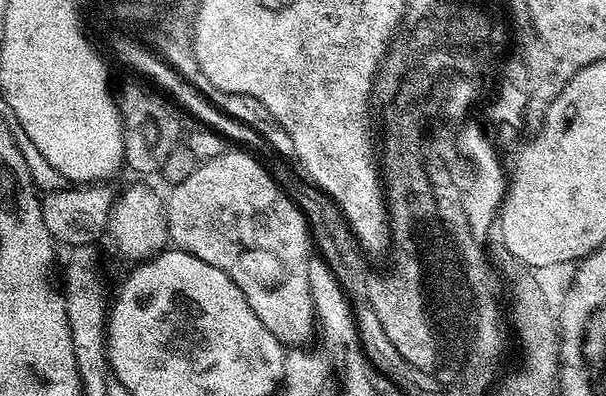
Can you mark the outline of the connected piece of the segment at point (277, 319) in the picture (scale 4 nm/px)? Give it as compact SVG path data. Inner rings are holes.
M227 150L220 158L201 161L191 176L169 191L165 197L169 243L224 270L279 344L309 345L316 332L308 292L312 272L306 265L310 252L312 256L310 227L265 166L249 151Z

